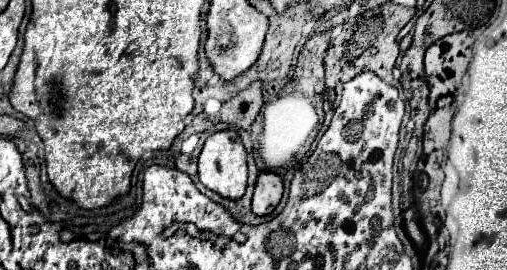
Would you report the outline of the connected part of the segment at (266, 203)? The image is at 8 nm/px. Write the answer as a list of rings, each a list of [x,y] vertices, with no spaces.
[[[259,171],[255,191],[253,191],[253,213],[255,215],[267,215],[271,213],[283,195],[283,181],[273,171]]]

